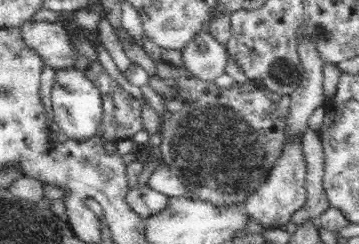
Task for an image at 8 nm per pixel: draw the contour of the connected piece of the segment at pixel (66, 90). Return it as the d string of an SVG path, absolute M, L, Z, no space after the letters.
M73 67L56 72L52 89L54 122L59 125L67 138L81 142L81 140L87 140L87 138L97 135L104 112L102 102L99 88L92 84L83 72L79 72Z

